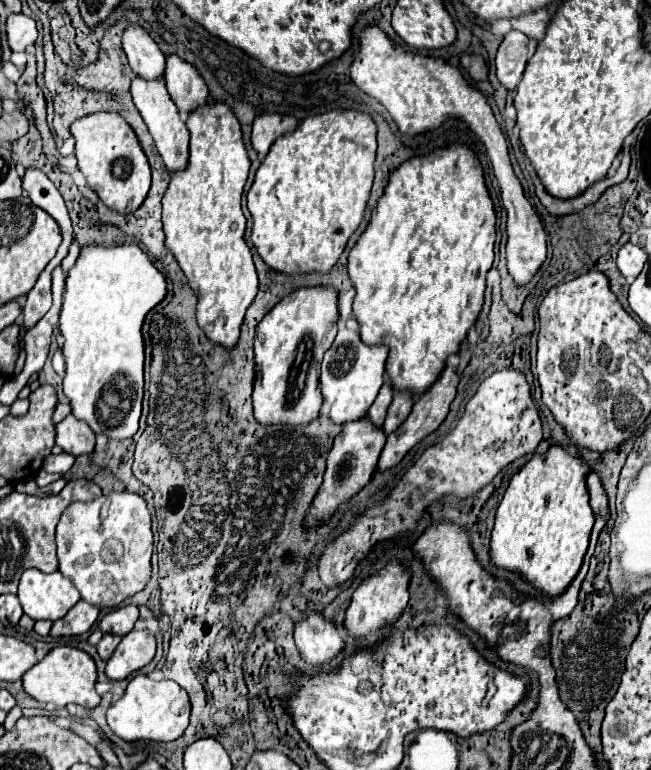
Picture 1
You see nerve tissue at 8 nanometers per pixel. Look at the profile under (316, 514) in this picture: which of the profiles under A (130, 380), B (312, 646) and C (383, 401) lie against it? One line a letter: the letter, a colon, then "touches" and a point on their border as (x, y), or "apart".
A: apart
B: apart
C: touches (373, 424)

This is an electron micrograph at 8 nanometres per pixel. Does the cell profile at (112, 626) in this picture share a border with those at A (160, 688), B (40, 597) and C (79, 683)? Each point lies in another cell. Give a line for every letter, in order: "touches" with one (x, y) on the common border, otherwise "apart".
A: apart
B: apart
C: apart

